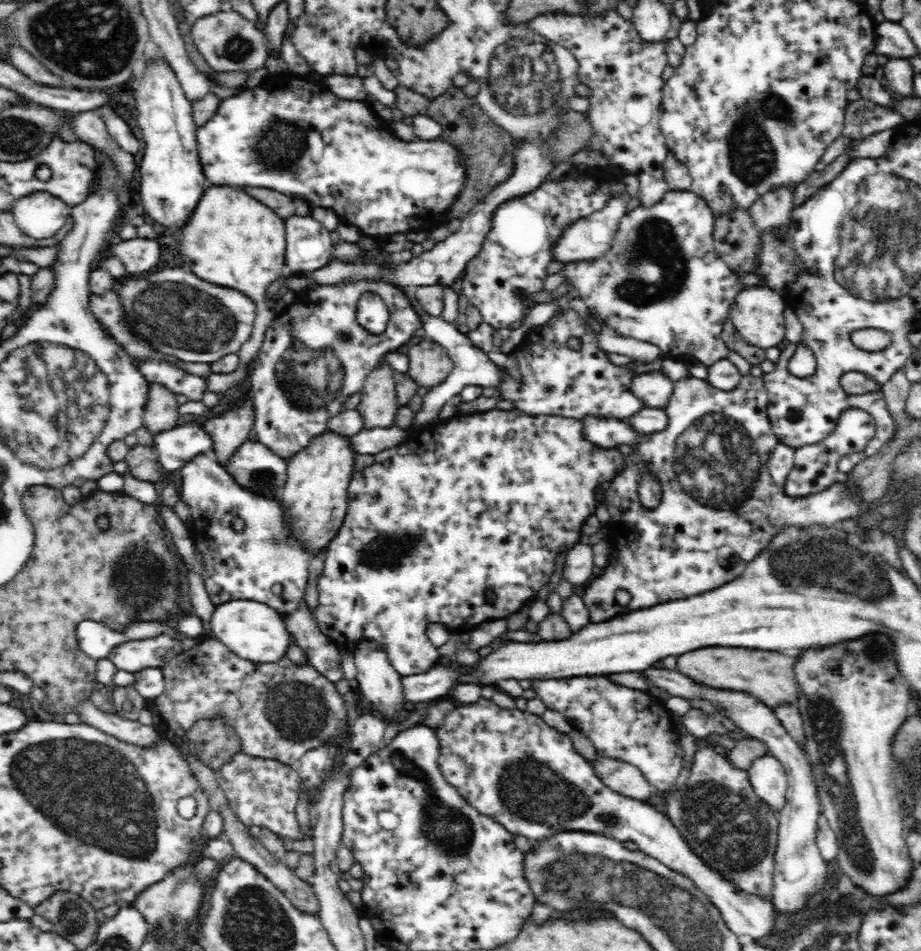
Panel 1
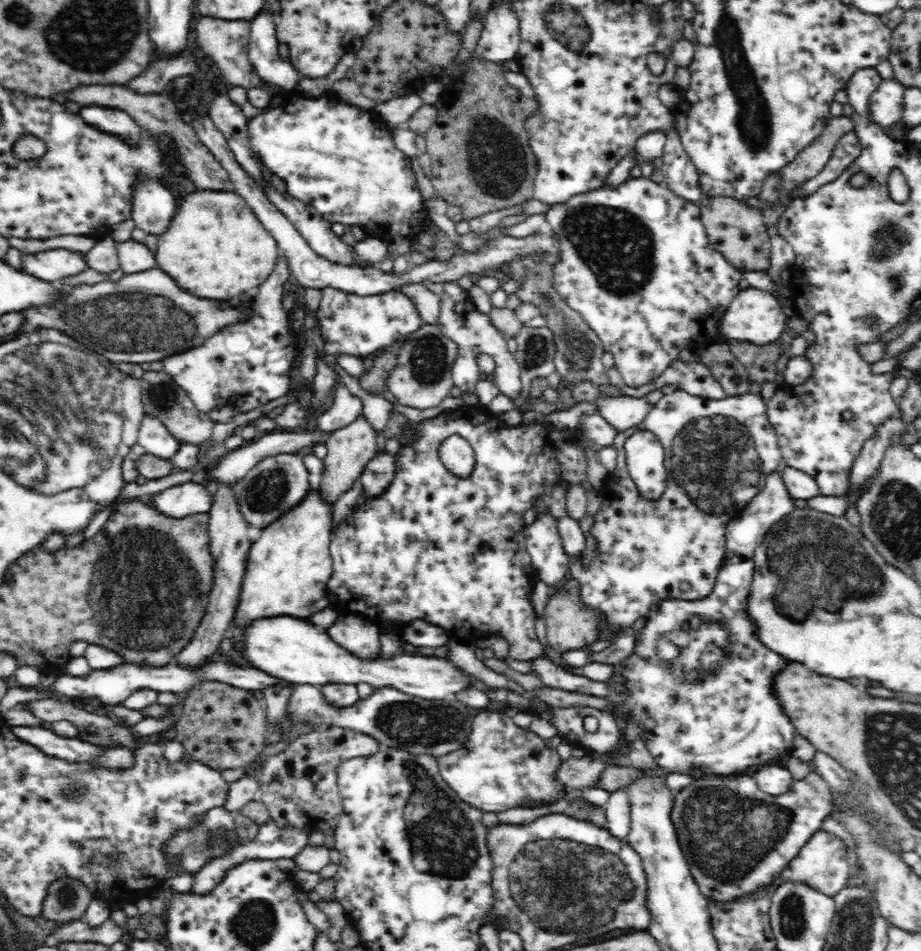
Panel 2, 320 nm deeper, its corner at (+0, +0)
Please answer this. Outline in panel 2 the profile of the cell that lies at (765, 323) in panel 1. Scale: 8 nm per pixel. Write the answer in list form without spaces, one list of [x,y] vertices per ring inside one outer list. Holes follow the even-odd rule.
[[[748,287],[734,297],[721,322],[718,325],[725,343],[727,340],[748,342],[757,346],[768,345],[779,341],[782,330],[787,327],[789,318],[783,311],[782,303],[774,295],[764,290]]]

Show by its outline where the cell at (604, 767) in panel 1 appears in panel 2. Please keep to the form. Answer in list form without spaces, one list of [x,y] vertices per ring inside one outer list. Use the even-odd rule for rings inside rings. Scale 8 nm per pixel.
[[[570,758],[563,762],[555,774],[561,786],[570,786],[570,789],[582,790],[586,787],[594,787],[604,769],[605,762],[594,758],[574,759]]]

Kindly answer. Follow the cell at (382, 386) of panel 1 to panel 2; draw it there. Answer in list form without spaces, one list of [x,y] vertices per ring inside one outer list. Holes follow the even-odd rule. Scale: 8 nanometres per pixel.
[[[360,416],[346,428],[338,429],[329,433],[325,440],[327,454],[322,458],[322,470],[320,483],[317,489],[320,498],[335,503],[342,494],[353,487],[359,481],[360,475],[364,472],[366,463],[376,455],[376,432],[370,427],[366,418]]]

